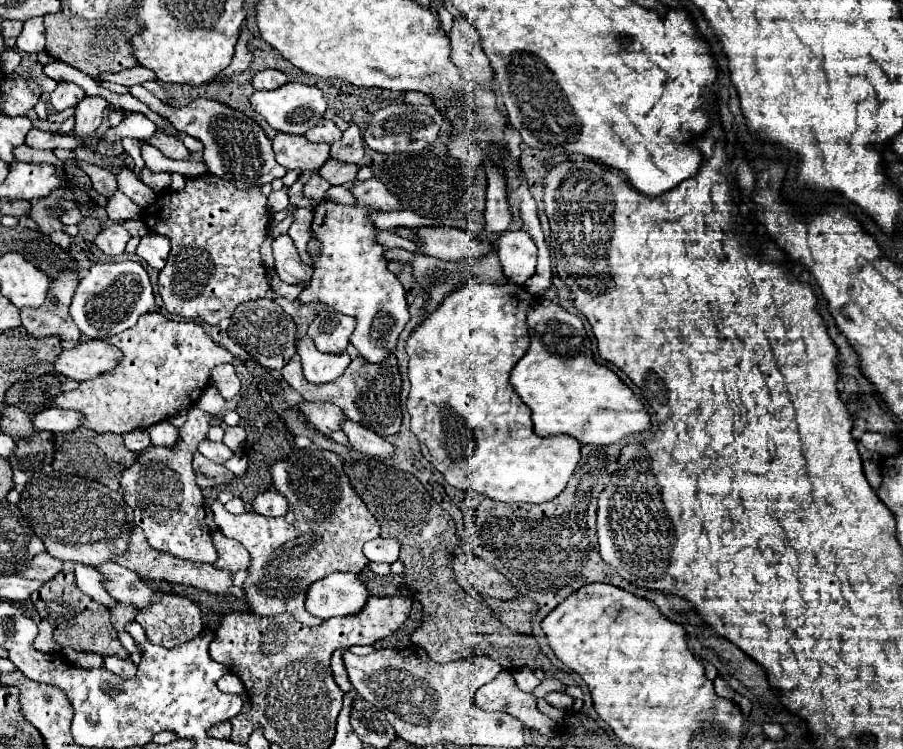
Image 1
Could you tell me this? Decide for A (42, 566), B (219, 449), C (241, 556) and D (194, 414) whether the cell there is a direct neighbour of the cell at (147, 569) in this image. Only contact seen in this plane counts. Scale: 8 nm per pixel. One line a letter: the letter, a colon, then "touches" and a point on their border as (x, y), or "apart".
A: apart
B: apart
C: touches (223, 569)
D: touches (169, 552)

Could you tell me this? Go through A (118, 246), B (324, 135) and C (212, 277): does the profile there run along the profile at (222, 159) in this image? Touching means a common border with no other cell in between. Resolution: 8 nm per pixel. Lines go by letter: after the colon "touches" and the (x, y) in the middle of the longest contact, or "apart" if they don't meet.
A: apart
B: apart
C: touches (232, 182)

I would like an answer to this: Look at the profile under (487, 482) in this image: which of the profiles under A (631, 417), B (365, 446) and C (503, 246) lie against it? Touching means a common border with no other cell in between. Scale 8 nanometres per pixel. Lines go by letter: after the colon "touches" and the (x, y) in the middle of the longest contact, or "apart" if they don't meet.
A: touches (519, 395)
B: apart
C: touches (514, 282)

